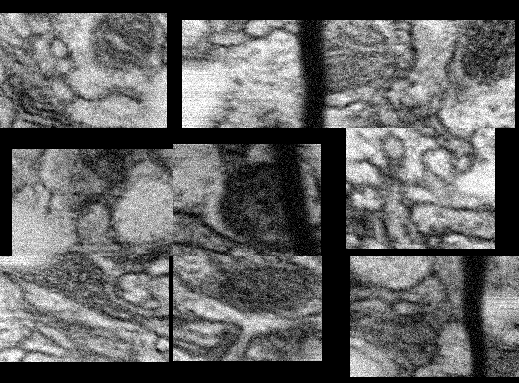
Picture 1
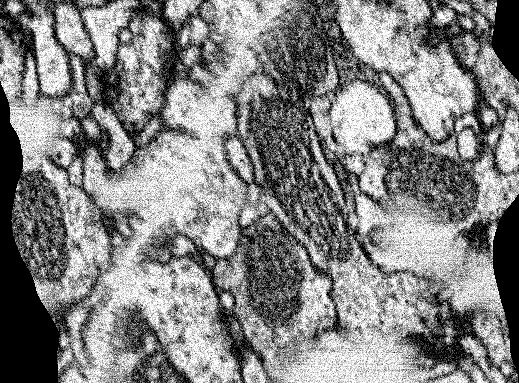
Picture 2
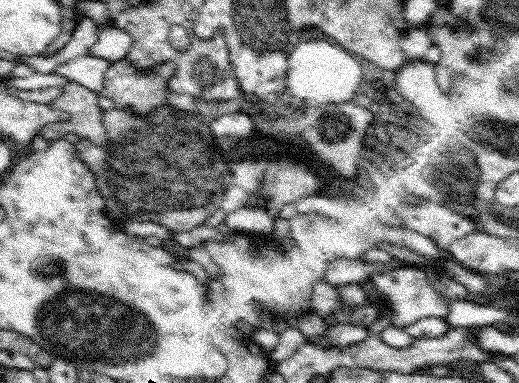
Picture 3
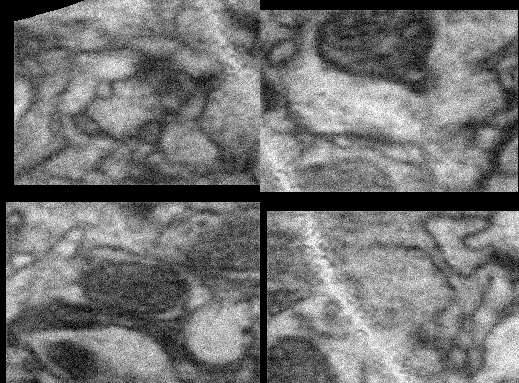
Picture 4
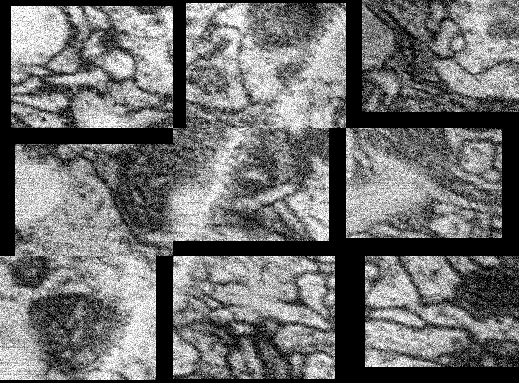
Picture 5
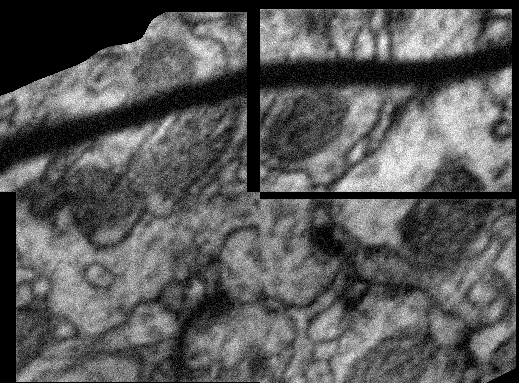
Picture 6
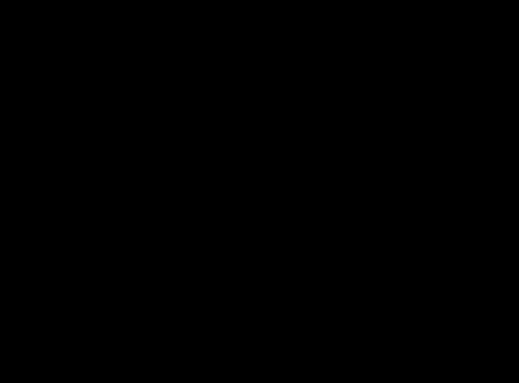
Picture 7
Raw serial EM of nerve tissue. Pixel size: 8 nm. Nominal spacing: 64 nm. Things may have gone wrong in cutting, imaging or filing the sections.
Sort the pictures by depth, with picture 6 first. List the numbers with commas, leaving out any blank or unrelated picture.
6, 2, 4, 3, 5, 1

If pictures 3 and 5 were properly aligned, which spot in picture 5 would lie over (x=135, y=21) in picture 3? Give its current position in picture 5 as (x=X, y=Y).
(x=139, y=34)

